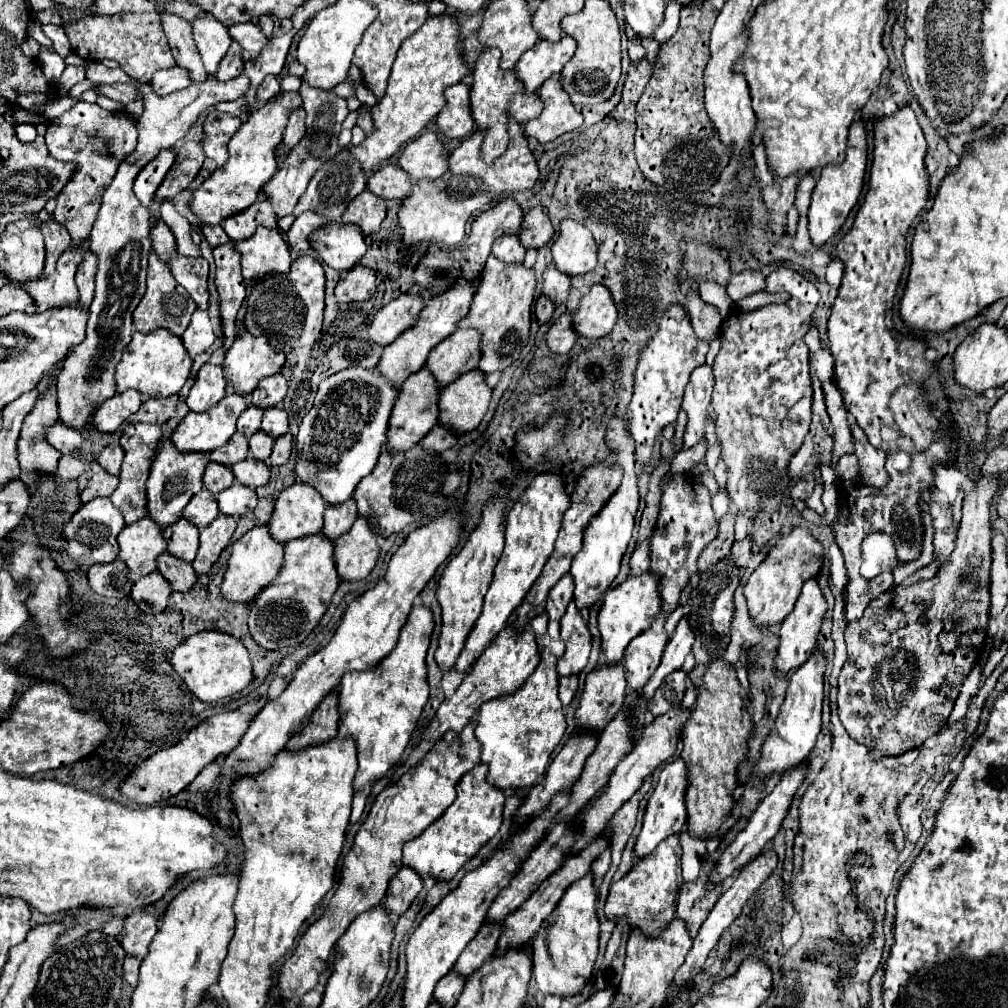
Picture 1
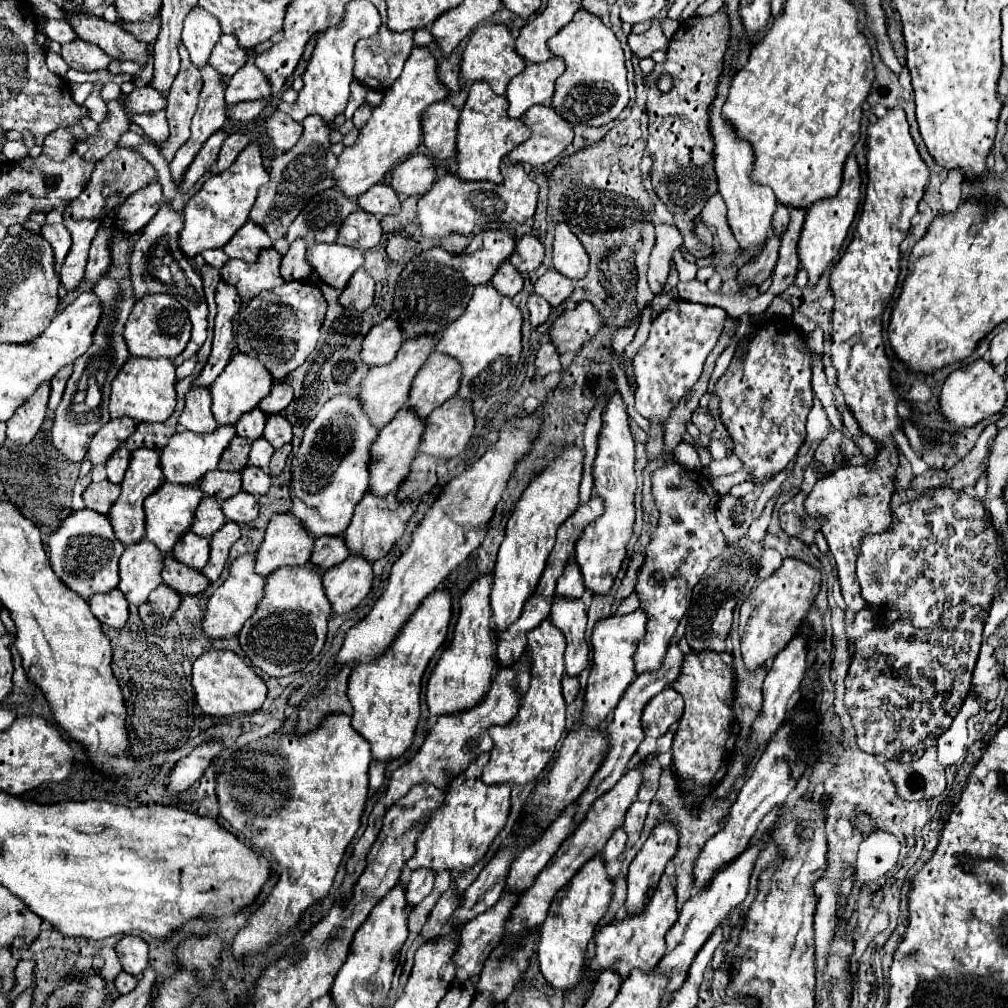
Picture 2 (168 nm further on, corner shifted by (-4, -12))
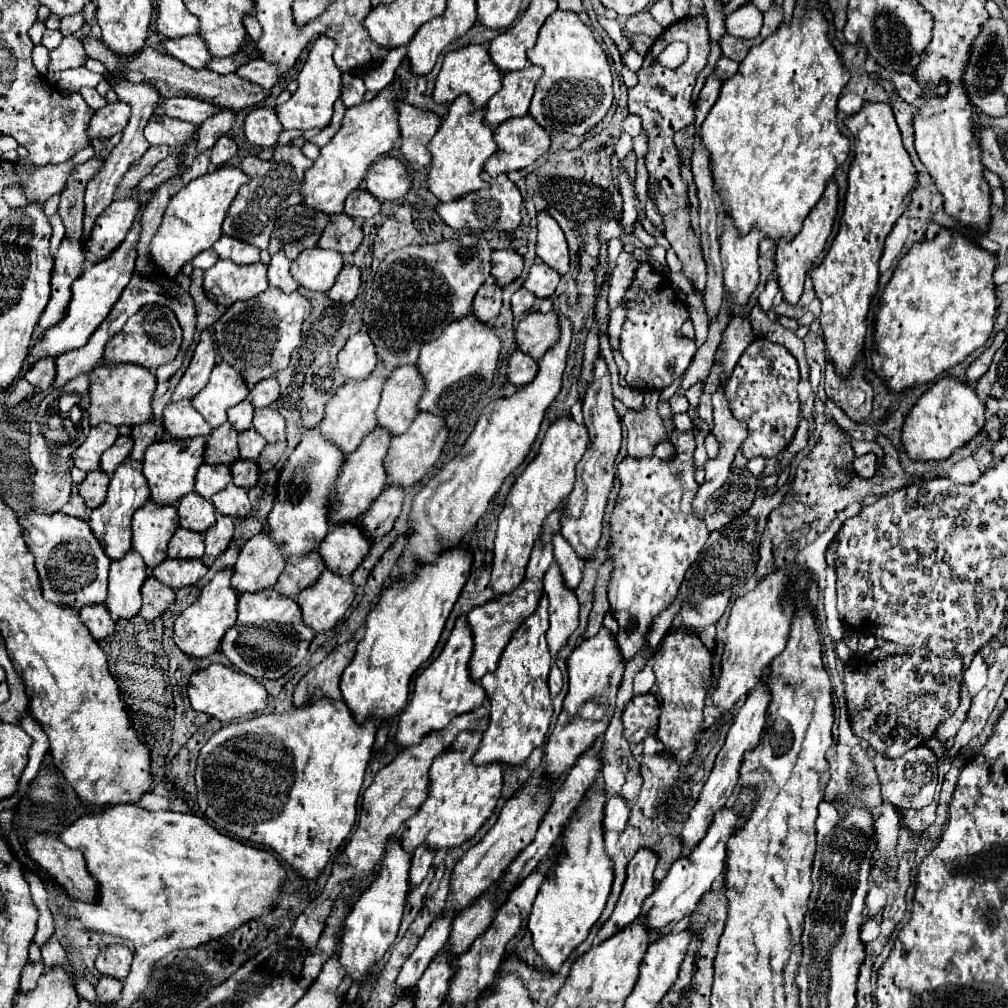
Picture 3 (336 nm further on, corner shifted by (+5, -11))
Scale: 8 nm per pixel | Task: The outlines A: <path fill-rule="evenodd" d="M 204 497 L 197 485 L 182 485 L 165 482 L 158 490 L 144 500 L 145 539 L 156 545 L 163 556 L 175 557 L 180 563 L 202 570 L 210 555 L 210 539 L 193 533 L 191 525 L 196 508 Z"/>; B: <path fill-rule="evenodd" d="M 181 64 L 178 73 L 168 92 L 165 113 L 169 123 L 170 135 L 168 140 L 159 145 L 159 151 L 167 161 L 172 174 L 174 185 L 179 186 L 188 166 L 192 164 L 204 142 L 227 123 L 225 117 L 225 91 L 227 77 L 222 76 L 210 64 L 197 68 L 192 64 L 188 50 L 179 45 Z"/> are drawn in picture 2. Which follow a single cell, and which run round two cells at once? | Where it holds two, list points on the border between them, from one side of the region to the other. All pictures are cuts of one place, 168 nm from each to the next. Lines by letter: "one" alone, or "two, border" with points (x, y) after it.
A: two, border (190, 530), (175, 543), (170, 553), (171, 555)
B: two, border (199, 68), (202, 86), (197, 97), (197, 106), (190, 119), (190, 133), (169, 164)

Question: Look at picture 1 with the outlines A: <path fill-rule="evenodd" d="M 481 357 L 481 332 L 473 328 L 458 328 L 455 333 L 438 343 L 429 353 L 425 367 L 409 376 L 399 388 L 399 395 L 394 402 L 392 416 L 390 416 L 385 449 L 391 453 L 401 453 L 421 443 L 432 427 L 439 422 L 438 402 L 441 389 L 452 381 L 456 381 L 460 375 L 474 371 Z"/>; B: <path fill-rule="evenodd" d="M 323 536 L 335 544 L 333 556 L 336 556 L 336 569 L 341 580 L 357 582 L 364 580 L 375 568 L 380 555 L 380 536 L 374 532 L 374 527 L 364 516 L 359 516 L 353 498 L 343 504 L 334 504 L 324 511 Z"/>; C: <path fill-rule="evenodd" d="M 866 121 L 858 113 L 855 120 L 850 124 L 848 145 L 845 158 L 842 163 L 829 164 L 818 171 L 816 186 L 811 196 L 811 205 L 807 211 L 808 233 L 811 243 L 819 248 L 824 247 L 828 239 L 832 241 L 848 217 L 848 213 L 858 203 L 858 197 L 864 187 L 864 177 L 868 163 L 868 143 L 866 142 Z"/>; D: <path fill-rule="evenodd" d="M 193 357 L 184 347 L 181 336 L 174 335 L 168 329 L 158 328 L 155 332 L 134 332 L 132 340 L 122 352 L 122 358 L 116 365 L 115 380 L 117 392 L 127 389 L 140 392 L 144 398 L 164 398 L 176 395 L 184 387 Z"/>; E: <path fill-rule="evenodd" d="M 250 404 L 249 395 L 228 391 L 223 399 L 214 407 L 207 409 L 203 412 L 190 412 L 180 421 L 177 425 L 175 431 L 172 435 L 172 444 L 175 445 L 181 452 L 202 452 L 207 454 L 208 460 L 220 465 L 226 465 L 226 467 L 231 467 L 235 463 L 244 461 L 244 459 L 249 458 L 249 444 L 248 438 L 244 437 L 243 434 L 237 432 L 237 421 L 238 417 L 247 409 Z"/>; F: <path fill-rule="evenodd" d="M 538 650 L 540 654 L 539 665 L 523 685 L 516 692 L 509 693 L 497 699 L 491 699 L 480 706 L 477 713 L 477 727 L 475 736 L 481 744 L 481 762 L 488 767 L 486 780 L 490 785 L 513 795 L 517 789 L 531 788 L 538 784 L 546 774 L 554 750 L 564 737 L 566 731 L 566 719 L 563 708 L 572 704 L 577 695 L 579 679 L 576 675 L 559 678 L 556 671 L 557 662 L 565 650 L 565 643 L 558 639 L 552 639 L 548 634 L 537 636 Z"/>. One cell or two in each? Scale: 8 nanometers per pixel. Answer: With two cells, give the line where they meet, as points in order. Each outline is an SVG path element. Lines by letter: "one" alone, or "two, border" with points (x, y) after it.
A: two, border (425, 365), (433, 377), (440, 389)
B: two, border (358, 515), (349, 528), (333, 542)
C: one
D: one
E: two, border (236, 431), (226, 444), (214, 448), (207, 454)
F: two, border (559, 678), (557, 696), (563, 707)

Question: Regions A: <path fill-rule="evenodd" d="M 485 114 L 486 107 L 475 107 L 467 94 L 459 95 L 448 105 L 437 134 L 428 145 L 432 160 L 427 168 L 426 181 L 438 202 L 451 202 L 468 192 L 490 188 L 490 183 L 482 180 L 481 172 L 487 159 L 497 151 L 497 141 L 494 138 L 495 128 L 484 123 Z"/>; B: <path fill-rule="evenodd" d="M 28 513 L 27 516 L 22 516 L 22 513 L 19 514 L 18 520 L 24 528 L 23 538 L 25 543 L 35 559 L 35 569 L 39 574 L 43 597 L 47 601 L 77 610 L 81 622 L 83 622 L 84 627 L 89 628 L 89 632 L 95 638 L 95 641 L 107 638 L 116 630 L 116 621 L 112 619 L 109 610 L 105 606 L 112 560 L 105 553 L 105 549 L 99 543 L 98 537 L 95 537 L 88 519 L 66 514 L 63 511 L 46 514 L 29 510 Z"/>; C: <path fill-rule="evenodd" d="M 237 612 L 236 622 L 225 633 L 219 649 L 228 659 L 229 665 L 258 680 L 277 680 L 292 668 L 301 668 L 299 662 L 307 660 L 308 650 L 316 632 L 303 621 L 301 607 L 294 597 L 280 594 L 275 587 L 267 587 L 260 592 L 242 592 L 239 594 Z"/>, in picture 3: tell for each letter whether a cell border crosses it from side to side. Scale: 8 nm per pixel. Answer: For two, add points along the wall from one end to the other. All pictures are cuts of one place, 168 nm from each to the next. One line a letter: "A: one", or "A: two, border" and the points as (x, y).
A: one
B: two, border (104, 603), (86, 604), (78, 611)
C: one

